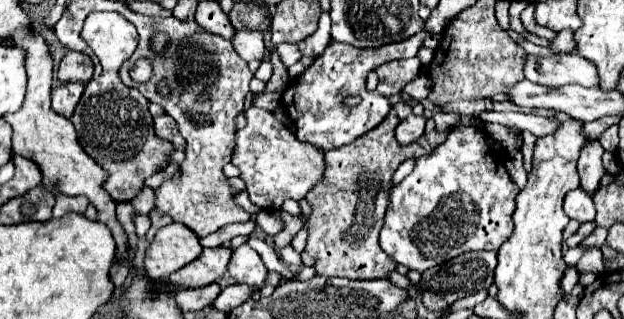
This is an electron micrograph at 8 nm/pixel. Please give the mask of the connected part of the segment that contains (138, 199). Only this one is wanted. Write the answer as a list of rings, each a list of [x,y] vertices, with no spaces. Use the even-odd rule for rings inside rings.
[[[143,186],[139,192],[137,192],[137,196],[131,200],[131,204],[133,204],[133,208],[139,212],[139,214],[149,214],[153,208],[155,208],[155,196],[153,196],[153,190],[151,188],[147,188],[147,186]]]

